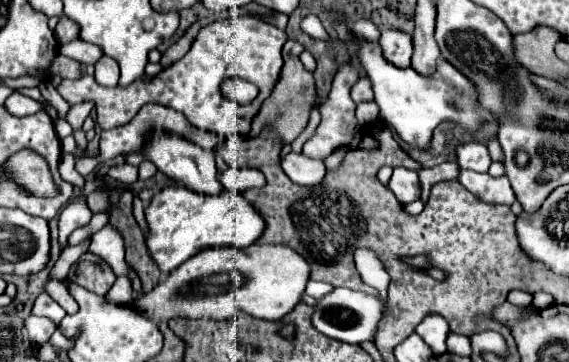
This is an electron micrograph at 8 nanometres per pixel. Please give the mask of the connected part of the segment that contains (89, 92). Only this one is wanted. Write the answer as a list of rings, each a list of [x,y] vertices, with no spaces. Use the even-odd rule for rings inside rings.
[[[228,17],[222,21],[214,21],[206,25],[192,49],[174,65],[164,69],[156,77],[140,77],[128,87],[102,87],[94,81],[94,77],[84,75],[78,81],[64,79],[58,87],[60,95],[70,103],[82,103],[92,99],[98,111],[98,125],[102,129],[114,129],[126,125],[142,105],[159,103],[171,107],[180,113],[198,129],[212,131],[218,135],[246,135],[250,131],[252,117],[258,113],[262,101],[270,95],[280,77],[282,69],[282,45],[286,43],[286,33],[268,25],[256,17]],[[228,77],[242,77],[254,85],[258,85],[260,93],[250,105],[238,105],[220,93],[220,83]]]

